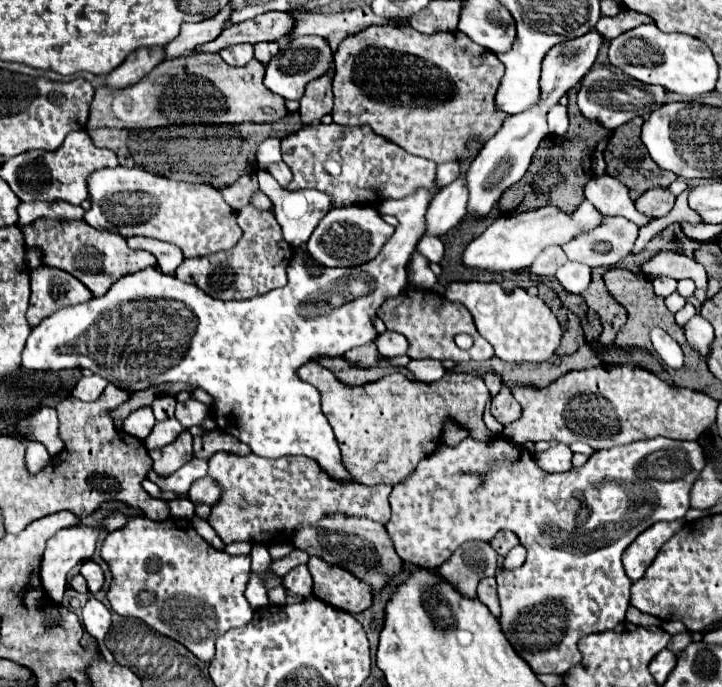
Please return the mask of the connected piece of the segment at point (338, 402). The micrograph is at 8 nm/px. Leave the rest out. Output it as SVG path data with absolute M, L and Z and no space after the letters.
M307 362L297 368L297 376L303 382L309 382L319 390L323 414L327 416L327 420L335 432L335 440L343 454L343 464L353 474L353 478L361 484L395 486L403 478L407 478L413 472L413 468L417 466L417 462L423 460L425 456L433 454L435 448L441 444L441 432L443 432L445 420L459 422L461 426L467 428L469 436L473 436L473 438L479 438L479 440L495 438L495 434L491 430L487 430L487 426L483 424L483 410L485 410L487 402L491 400L491 394L487 390L485 382L473 374L445 374L441 380L425 384L425 382L411 382L403 374L393 372L389 376L385 376L377 382L365 384L365 386L345 386L327 368L319 366L317 362Z

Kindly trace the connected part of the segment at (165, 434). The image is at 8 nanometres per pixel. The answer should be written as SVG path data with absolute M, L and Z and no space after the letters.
M171 418L171 420L163 420L163 422L157 422L153 432L147 436L147 444L149 448L159 448L159 446L165 446L165 444L171 444L181 432L185 432L185 428L181 428L181 424Z

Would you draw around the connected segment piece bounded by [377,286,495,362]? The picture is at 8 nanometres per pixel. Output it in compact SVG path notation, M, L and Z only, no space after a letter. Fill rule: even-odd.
M407 286L399 296L387 298L381 308L377 310L377 316L385 322L387 330L395 330L403 334L409 340L409 350L407 356L413 360L423 360L423 358L435 358L435 360L453 360L453 362L483 362L495 356L493 346L483 340L473 324L473 316L467 310L465 304L461 302L451 302L445 296L435 294L433 290L423 290L423 288L413 288ZM459 332L467 332L475 338L475 346L471 350L461 350L453 342L453 338Z

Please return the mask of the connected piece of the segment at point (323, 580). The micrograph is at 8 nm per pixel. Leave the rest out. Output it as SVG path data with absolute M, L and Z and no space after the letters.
M312 556L307 567L313 579L313 594L351 614L367 610L373 602L373 592L367 582L353 576L341 566L331 566L322 558Z

